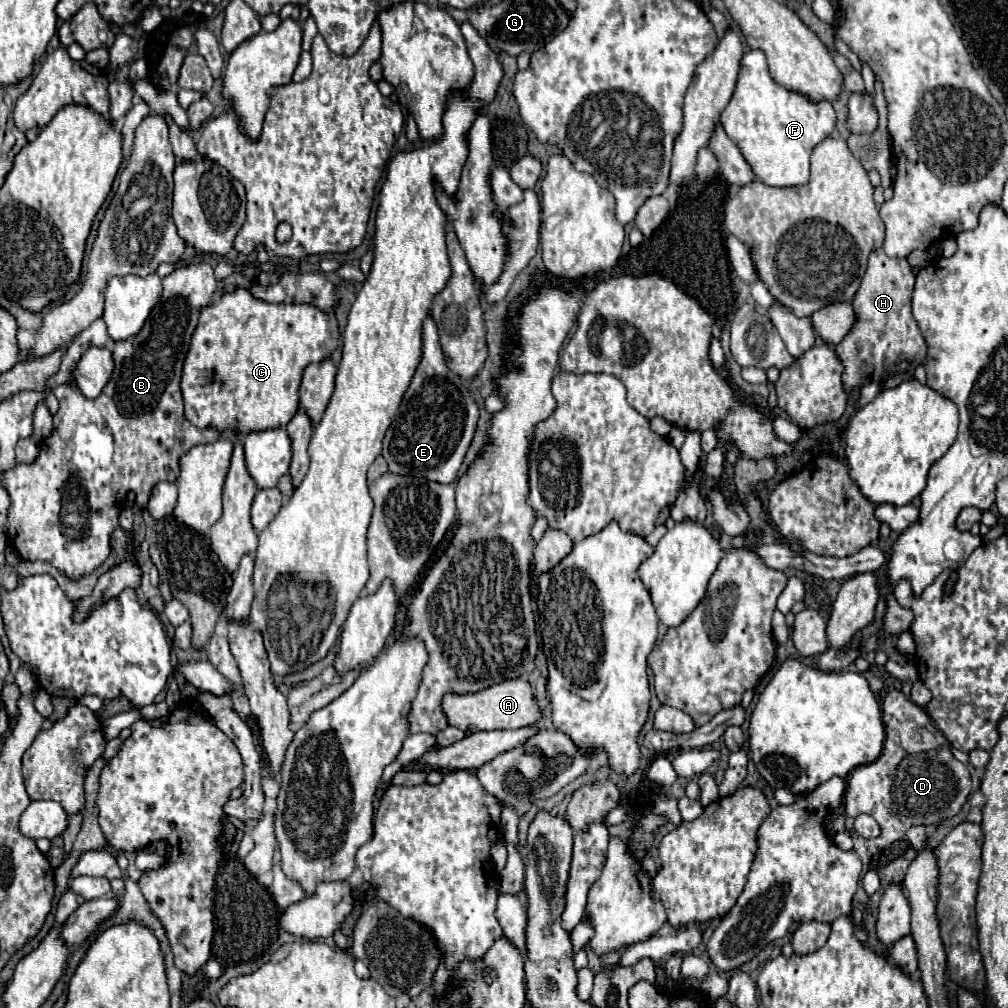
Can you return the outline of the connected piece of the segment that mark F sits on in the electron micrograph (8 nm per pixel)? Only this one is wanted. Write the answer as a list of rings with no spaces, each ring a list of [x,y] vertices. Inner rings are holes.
[[[750,50],[740,60],[740,74],[732,100],[720,114],[728,138],[740,148],[756,178],[768,186],[802,186],[810,178],[810,154],[836,126],[836,112],[828,100],[814,102],[800,92],[776,84],[762,50]]]

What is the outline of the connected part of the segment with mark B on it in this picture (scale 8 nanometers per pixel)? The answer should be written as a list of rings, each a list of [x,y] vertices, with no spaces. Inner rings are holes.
[[[202,262],[176,268],[164,278],[162,298],[152,310],[154,318],[146,320],[138,336],[114,342],[114,374],[98,398],[86,400],[70,384],[54,388],[60,408],[54,414],[54,430],[50,438],[42,442],[44,448],[40,448],[40,454],[32,464],[18,464],[2,478],[12,498],[12,508],[8,514],[8,538],[24,560],[50,562],[70,578],[80,578],[94,572],[110,554],[110,534],[118,528],[120,514],[112,512],[112,508],[120,510],[126,492],[136,492],[138,504],[146,506],[154,484],[160,480],[176,482],[178,458],[182,454],[196,444],[206,444],[220,438],[216,428],[196,428],[184,418],[184,402],[180,392],[180,374],[190,348],[190,338],[196,330],[200,308],[212,304],[214,290],[216,278],[210,264]]]

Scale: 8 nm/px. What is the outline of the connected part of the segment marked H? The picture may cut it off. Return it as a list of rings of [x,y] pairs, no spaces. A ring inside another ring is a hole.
[[[876,248],[868,256],[868,268],[862,276],[860,288],[852,300],[852,308],[856,312],[856,322],[850,328],[850,332],[844,336],[844,340],[836,346],[838,360],[842,360],[844,372],[842,372],[842,388],[846,392],[852,392],[868,382],[884,382],[896,374],[914,374],[914,368],[918,364],[926,362],[926,342],[920,334],[920,328],[912,316],[912,290],[914,290],[914,278],[910,264],[906,258],[890,258],[882,248]]]

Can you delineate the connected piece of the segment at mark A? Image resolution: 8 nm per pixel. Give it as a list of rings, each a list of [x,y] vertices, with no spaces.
[[[524,678],[506,680],[500,684],[494,684],[486,690],[480,690],[476,694],[446,694],[444,696],[444,714],[448,716],[450,724],[464,730],[464,732],[480,732],[480,730],[516,730],[524,726],[532,726],[542,718],[540,706],[534,698],[532,686]]]

